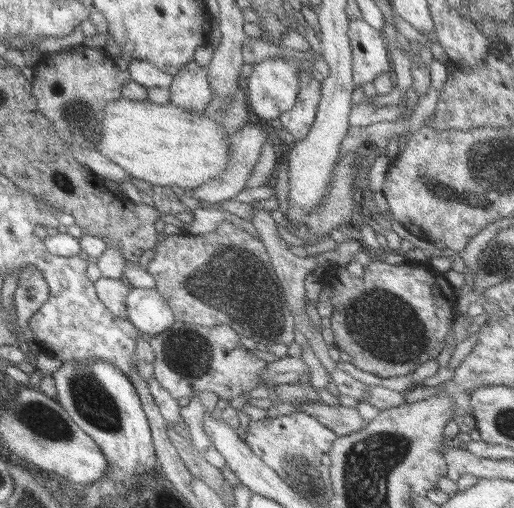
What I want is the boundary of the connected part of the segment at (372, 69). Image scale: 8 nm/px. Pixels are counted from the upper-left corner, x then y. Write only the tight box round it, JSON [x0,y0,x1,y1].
[347,19,392,88]

